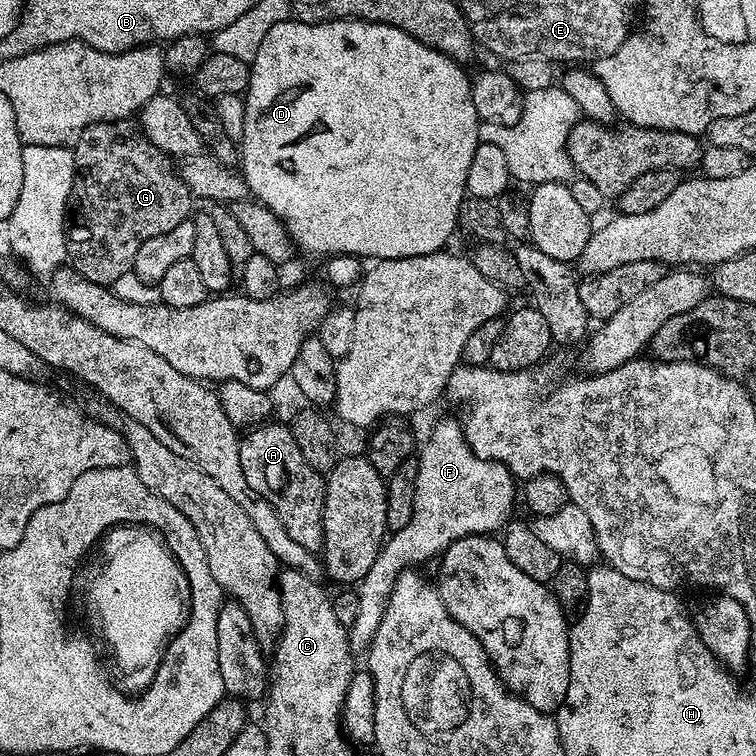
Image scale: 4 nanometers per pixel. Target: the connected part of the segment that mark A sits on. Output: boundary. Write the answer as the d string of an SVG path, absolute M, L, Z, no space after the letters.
M265 422L247 429L240 437L240 453L242 454L242 470L246 474L246 482L250 482L250 490L262 494L266 502L272 504L273 510L282 518L282 526L298 546L306 546L306 550L319 553L324 546L324 485L325 477L311 468L310 463L302 456L298 443L294 440L287 423L272 424Z

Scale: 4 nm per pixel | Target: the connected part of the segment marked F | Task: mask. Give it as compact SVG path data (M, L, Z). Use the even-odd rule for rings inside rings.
M440 420L432 428L428 441L423 441L418 452L416 466L416 493L414 494L414 518L410 526L402 526L402 530L391 533L385 539L378 558L374 558L374 566L366 570L366 574L358 582L355 589L358 598L358 618L348 629L348 643L352 645L353 653L367 653L372 645L374 634L382 622L382 614L388 605L390 594L403 572L415 569L416 564L423 560L439 557L454 542L467 536L486 536L496 534L503 529L509 520L513 519L512 507L518 504L518 480L504 464L493 460L483 460L470 450L468 441L464 438L461 421Z

